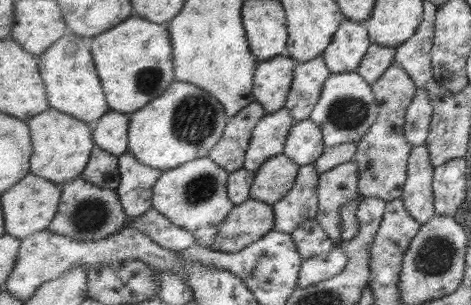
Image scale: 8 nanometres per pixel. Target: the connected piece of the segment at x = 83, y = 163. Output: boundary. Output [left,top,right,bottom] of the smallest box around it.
[27,106,96,184]

